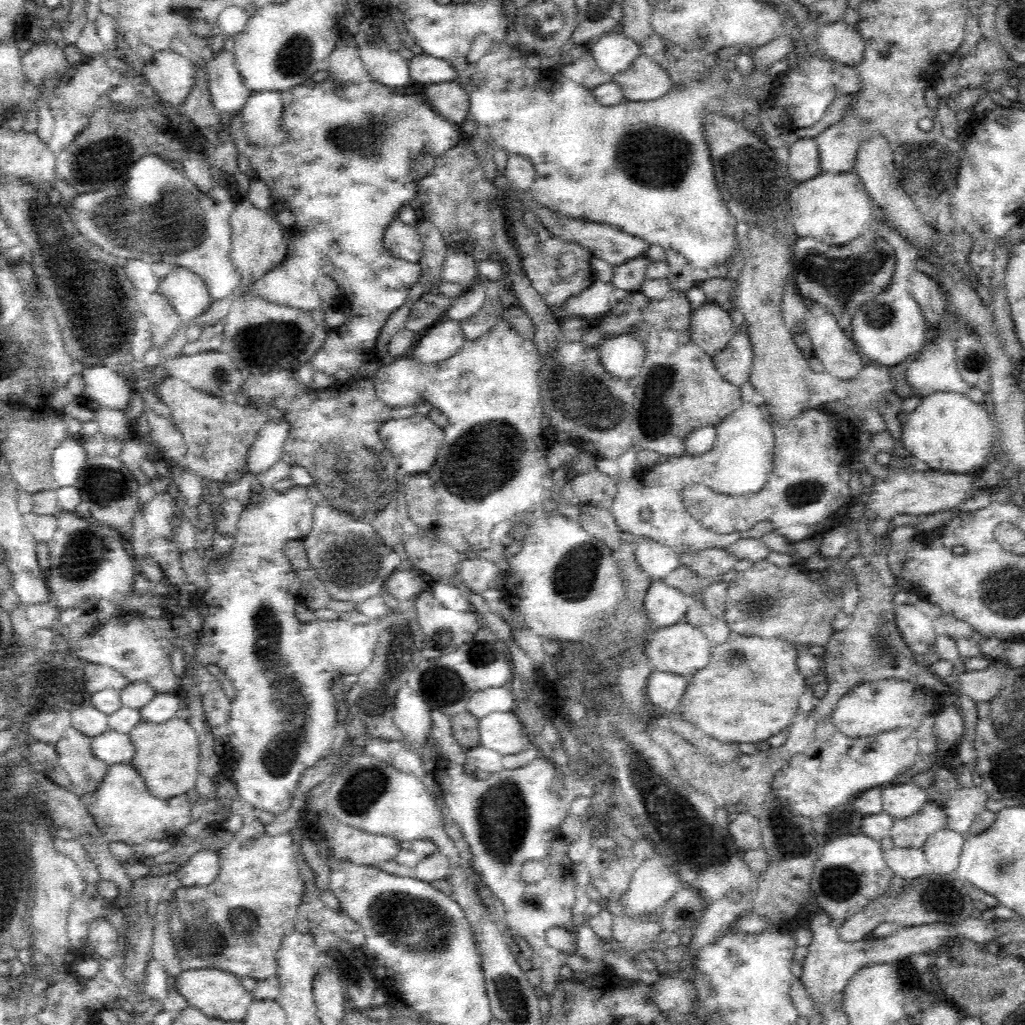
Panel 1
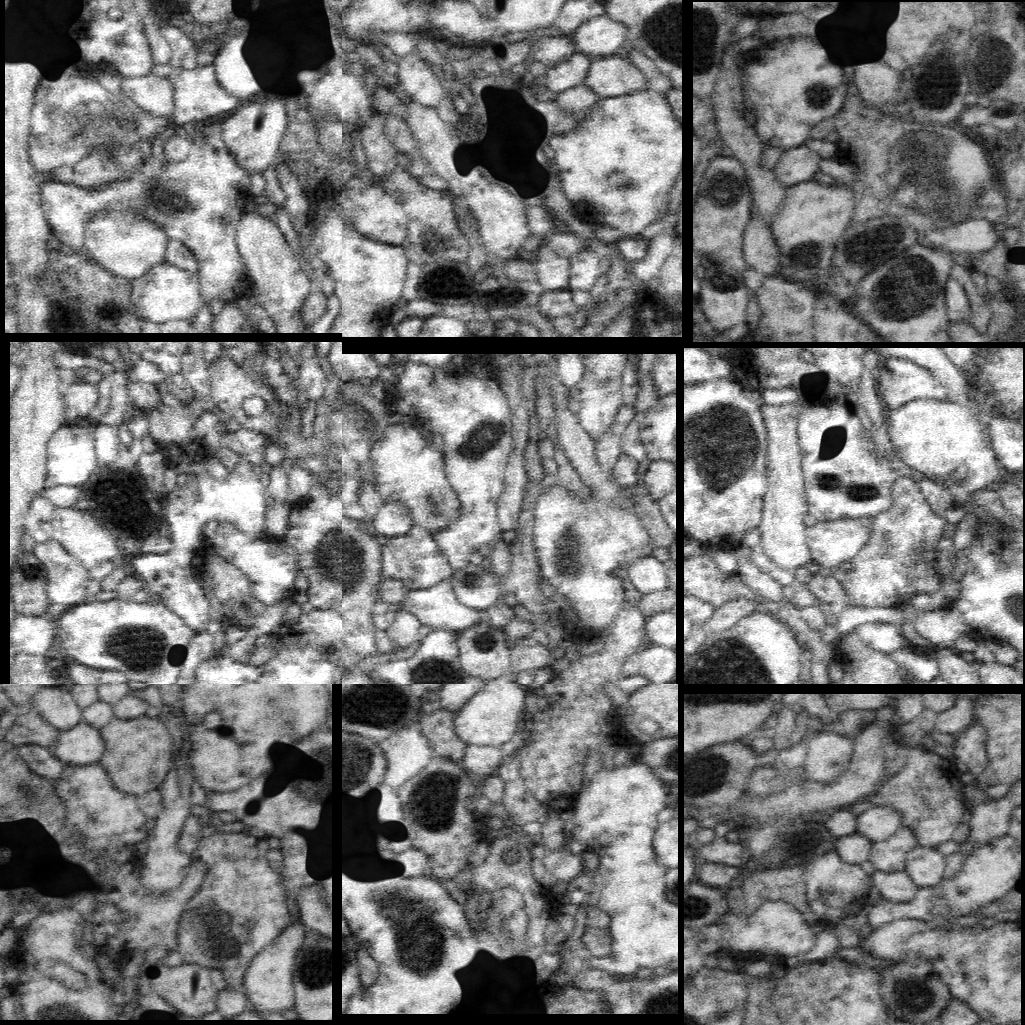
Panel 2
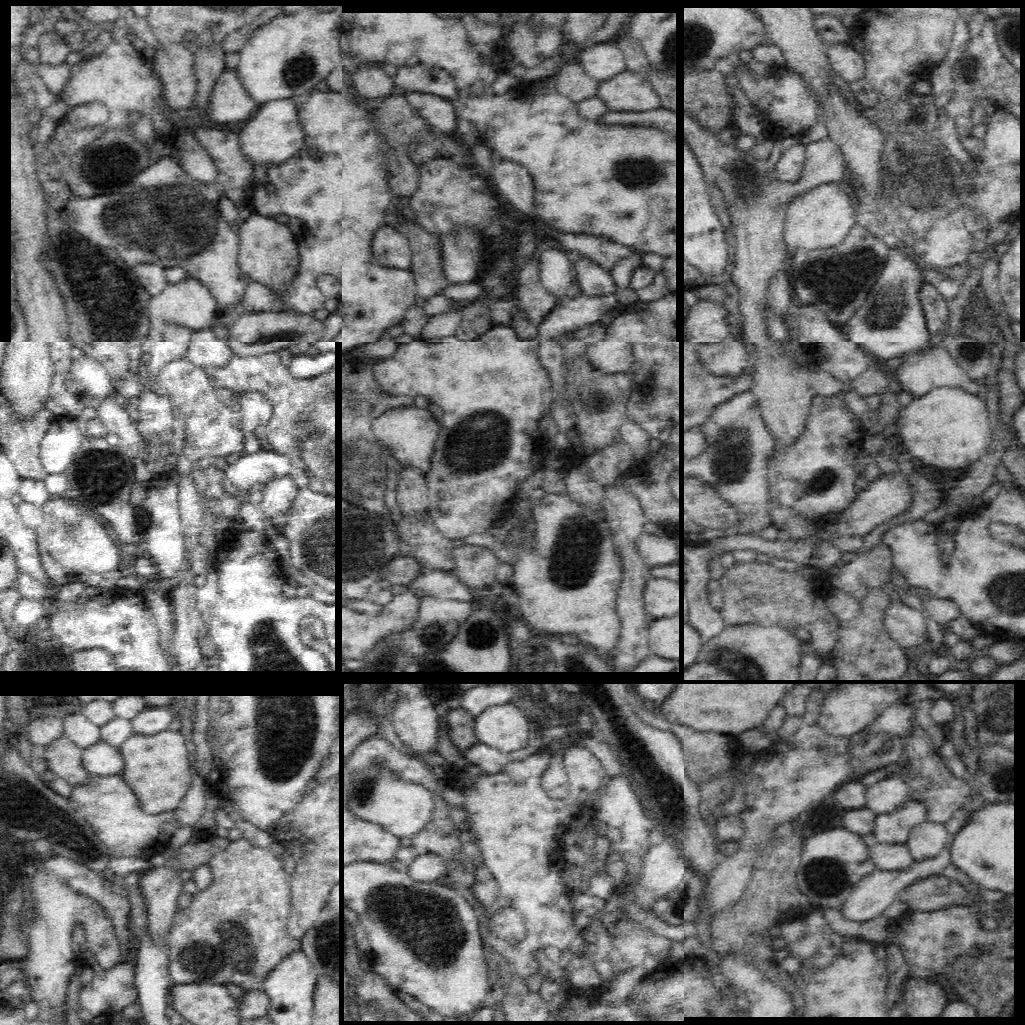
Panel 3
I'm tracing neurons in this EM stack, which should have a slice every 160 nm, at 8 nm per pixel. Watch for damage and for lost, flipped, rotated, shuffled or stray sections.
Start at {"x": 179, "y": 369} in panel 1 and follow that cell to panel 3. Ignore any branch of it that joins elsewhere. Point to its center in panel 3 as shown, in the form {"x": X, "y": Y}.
{"x": 205, "y": 349}

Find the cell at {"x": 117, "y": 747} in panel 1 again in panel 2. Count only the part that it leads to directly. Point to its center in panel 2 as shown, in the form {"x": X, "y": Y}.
{"x": 83, "y": 745}

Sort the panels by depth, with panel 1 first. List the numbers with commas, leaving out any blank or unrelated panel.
1, 3, 2

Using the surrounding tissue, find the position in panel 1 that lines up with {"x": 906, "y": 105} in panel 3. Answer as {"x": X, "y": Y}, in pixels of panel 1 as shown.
{"x": 911, "y": 98}

